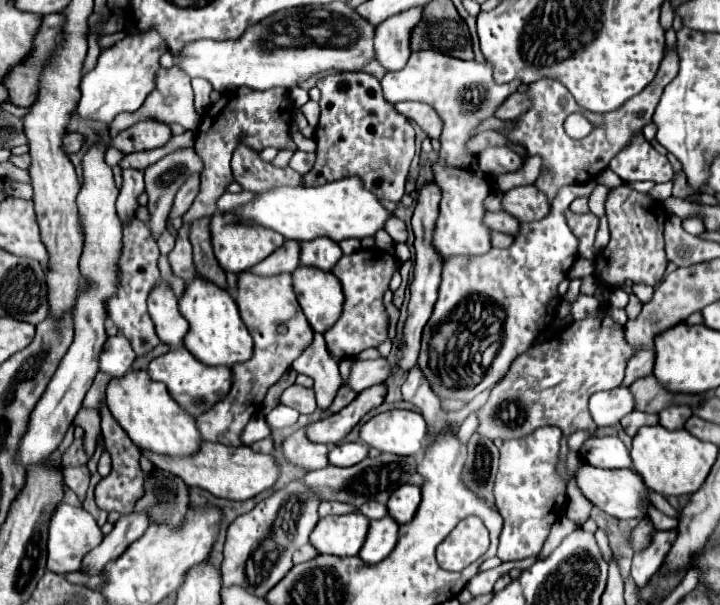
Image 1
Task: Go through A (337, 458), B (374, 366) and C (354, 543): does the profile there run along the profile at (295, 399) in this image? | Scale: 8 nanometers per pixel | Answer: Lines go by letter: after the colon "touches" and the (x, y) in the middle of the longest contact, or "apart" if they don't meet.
A: apart
B: apart
C: apart

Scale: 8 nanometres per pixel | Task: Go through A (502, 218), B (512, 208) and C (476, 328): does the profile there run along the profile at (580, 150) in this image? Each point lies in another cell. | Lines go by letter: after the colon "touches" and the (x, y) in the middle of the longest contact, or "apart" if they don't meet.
A: apart
B: touches (543, 192)
C: touches (571, 184)

